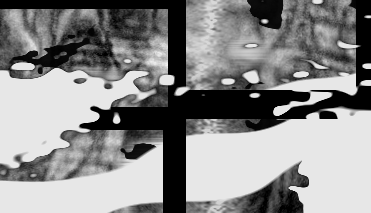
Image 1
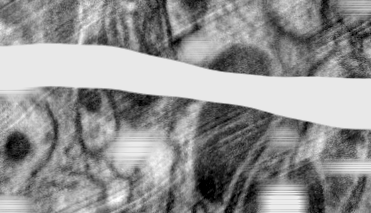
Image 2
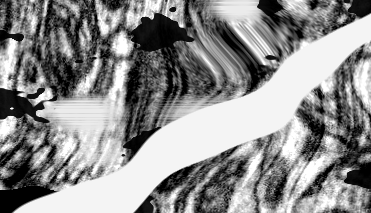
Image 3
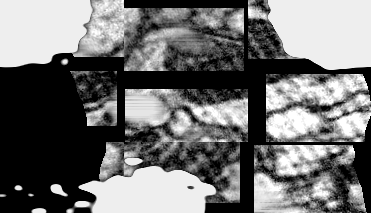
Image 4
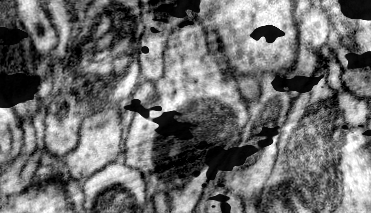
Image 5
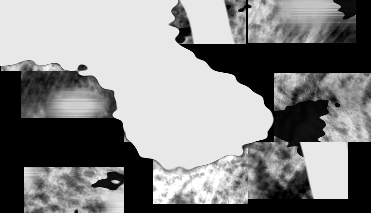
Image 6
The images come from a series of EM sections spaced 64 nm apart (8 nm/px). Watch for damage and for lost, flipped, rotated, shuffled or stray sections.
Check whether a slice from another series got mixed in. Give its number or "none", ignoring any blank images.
6

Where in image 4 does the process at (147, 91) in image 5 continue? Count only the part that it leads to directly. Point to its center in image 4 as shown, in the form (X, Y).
(181, 124)

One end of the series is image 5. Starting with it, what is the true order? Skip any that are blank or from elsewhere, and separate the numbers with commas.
5, 1, 2, 3, 4

